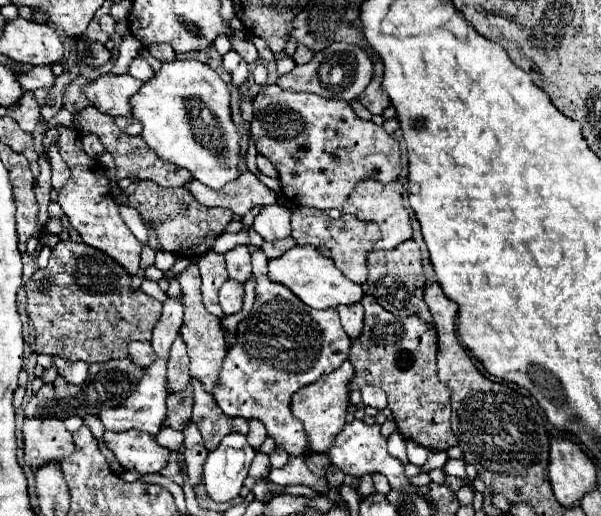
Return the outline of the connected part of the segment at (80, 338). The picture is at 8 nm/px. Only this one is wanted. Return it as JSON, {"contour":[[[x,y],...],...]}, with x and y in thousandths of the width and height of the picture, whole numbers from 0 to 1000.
{"contour":[[[97,469],[77,519],[60,523],[43,547],[43,605],[60,640],[60,682],[106,694],[136,694],[140,702],[180,702],[190,694],[213,694],[213,667],[220,659],[250,659],[270,605],[270,585],[250,578],[233,558],[220,562],[220,535],[190,500],[173,488],[126,469]]]}

